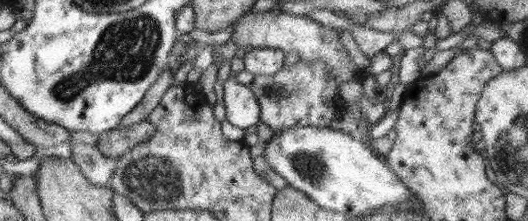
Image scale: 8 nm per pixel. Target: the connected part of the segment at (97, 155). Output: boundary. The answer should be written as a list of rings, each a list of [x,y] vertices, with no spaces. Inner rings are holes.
[[[75,142],[71,146],[70,159],[79,166],[80,172],[93,182],[93,185],[105,187],[112,193],[111,177],[117,169],[117,160],[103,155],[99,149],[85,142]]]

